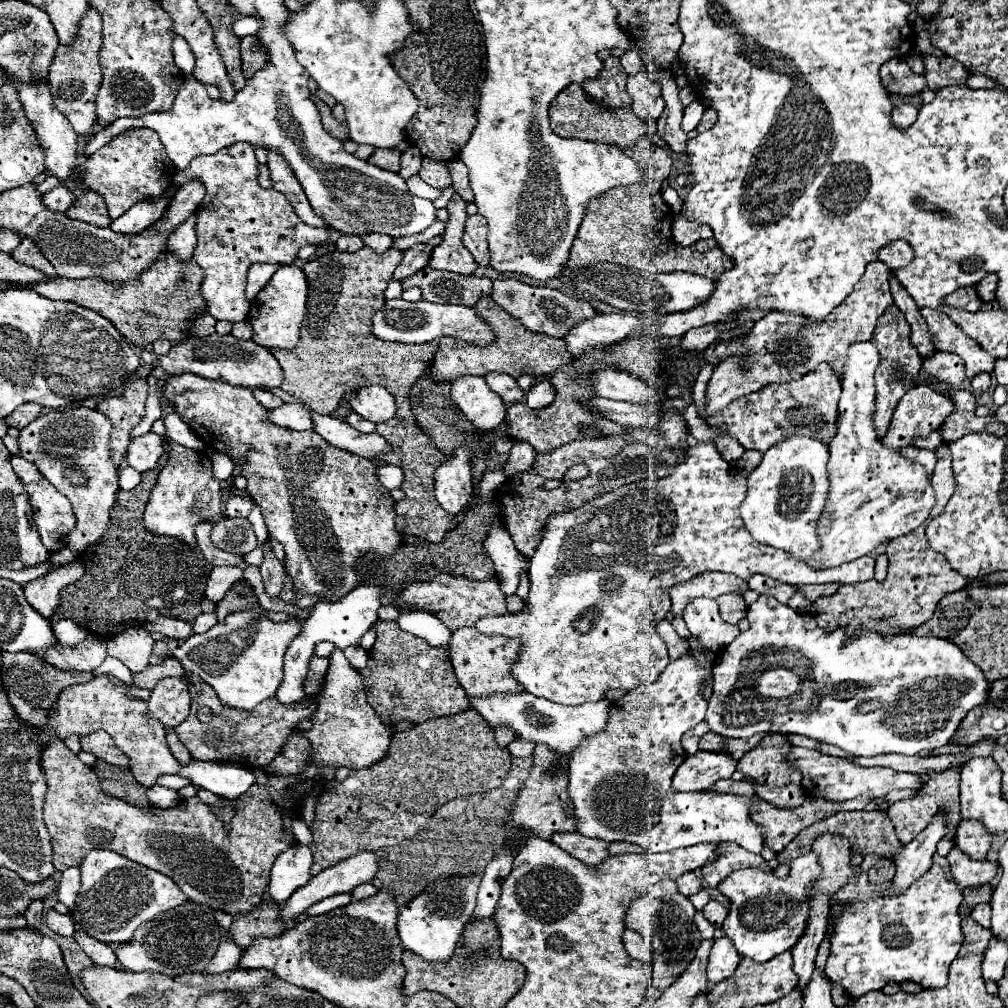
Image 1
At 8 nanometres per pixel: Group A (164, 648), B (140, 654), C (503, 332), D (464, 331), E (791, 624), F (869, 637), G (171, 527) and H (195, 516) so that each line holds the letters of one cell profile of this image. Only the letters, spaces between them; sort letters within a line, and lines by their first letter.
A
B
C
D
E F
G H

